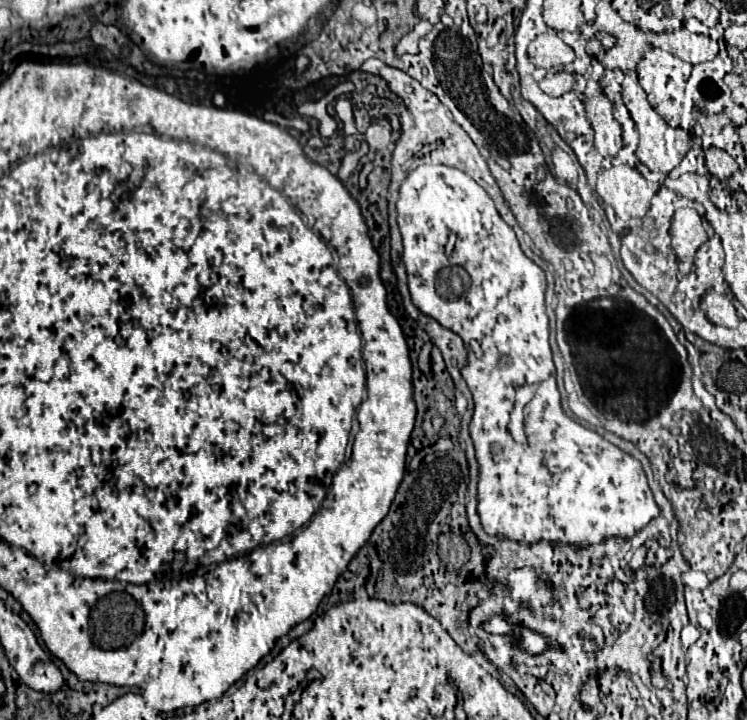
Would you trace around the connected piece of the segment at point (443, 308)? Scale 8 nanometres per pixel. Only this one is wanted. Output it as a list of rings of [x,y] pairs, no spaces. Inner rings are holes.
[[[420,165],[402,183],[396,209],[404,239],[402,257],[408,271],[408,287],[414,305],[422,313],[434,317],[442,327],[458,333],[464,343],[476,339],[484,351],[482,359],[470,355],[470,365],[462,369],[462,375],[474,395],[470,435],[480,463],[478,513],[486,533],[526,543],[550,539],[584,545],[600,543],[612,535],[632,537],[636,531],[648,525],[650,519],[660,515],[660,509],[654,503],[640,461],[608,443],[598,433],[566,417],[562,411],[560,391],[556,387],[556,369],[548,345],[544,271],[522,253],[514,231],[498,215],[488,193],[460,169],[444,165]],[[451,233],[458,235],[458,241],[450,255],[446,255],[444,243]],[[514,383],[538,385],[534,397],[524,407],[524,429],[528,435],[526,445],[512,441],[506,429],[510,411],[514,407]]]

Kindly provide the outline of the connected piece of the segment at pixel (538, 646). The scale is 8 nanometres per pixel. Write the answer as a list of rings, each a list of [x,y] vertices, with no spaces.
[[[522,629],[522,647],[534,655],[546,651],[546,645],[548,645],[548,639],[538,635],[538,633],[532,633],[528,629]]]

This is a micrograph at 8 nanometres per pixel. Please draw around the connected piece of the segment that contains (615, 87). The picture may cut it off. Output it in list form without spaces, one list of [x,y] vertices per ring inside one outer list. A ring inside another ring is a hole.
[[[620,69],[605,70],[603,78],[600,80],[600,87],[604,95],[617,93],[622,91],[621,83],[624,79],[624,74]]]

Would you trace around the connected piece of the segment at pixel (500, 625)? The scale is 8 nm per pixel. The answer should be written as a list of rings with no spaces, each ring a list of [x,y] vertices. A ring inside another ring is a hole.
[[[492,617],[488,623],[484,623],[482,625],[482,629],[484,631],[488,631],[488,633],[498,633],[498,635],[506,635],[506,633],[510,633],[512,631],[512,625],[508,625],[504,619],[500,619],[500,617]]]

